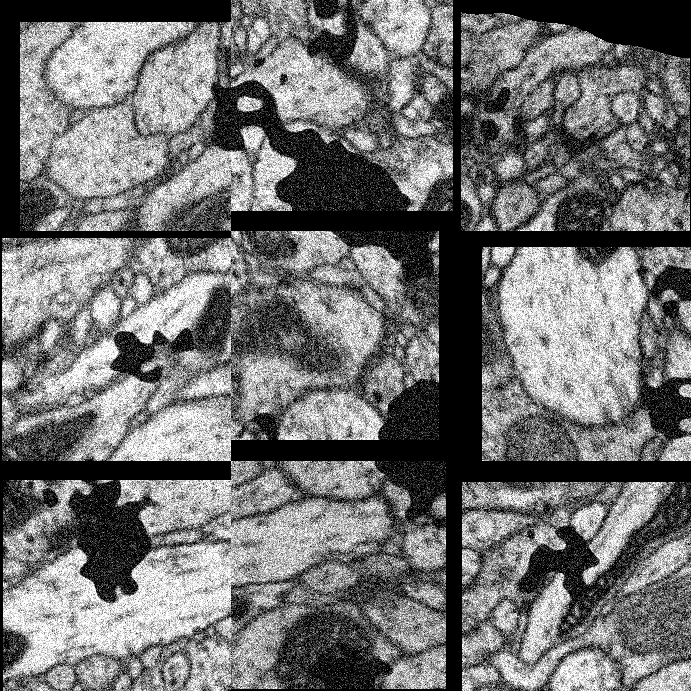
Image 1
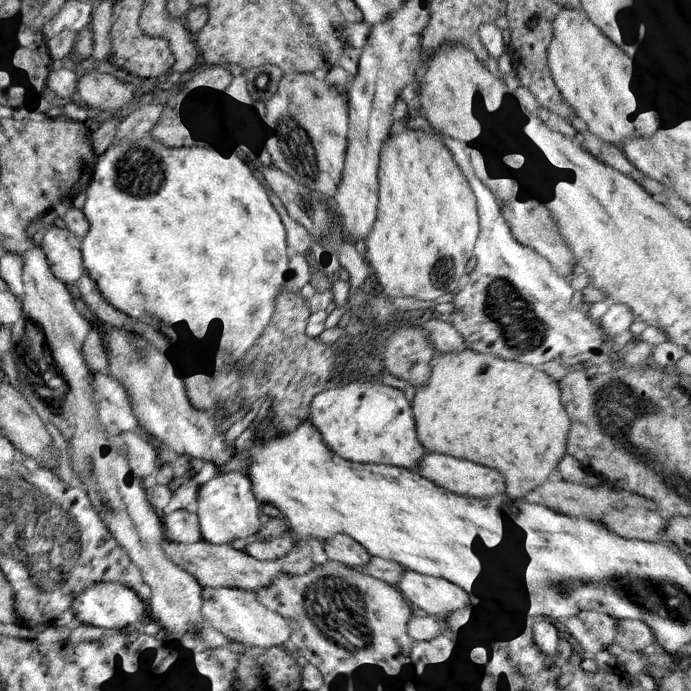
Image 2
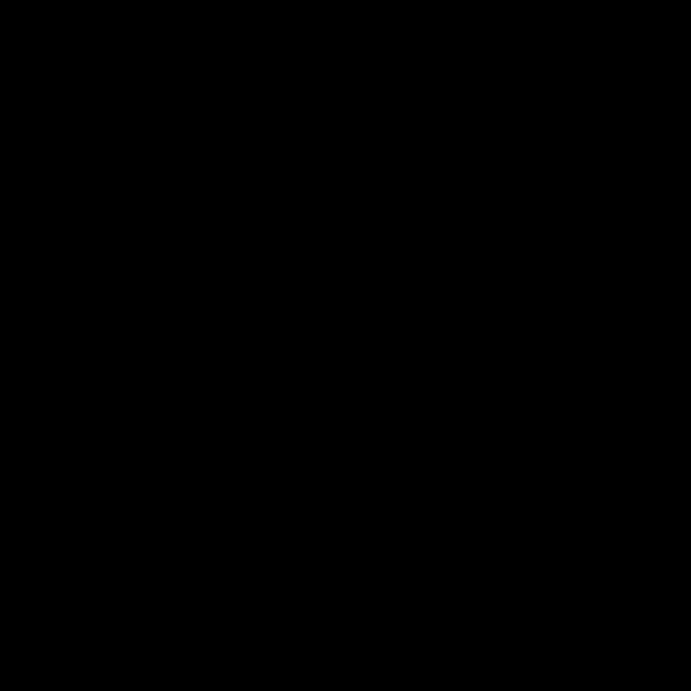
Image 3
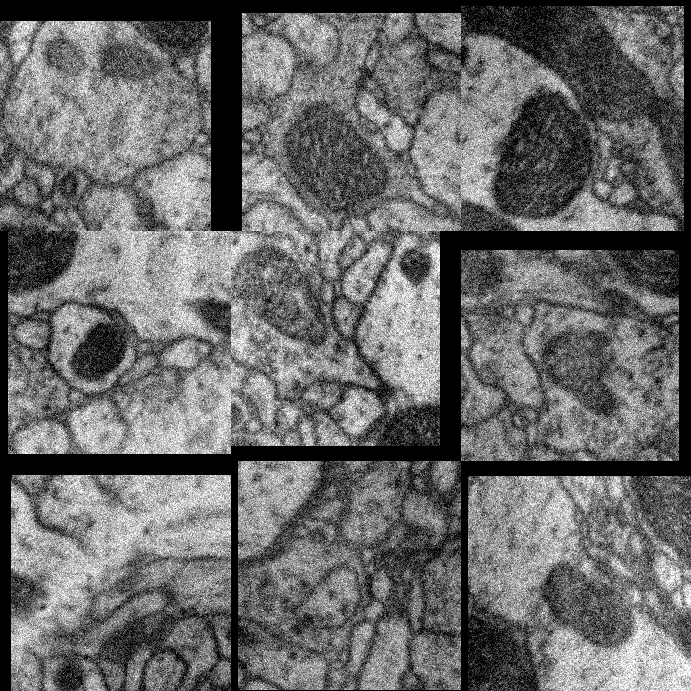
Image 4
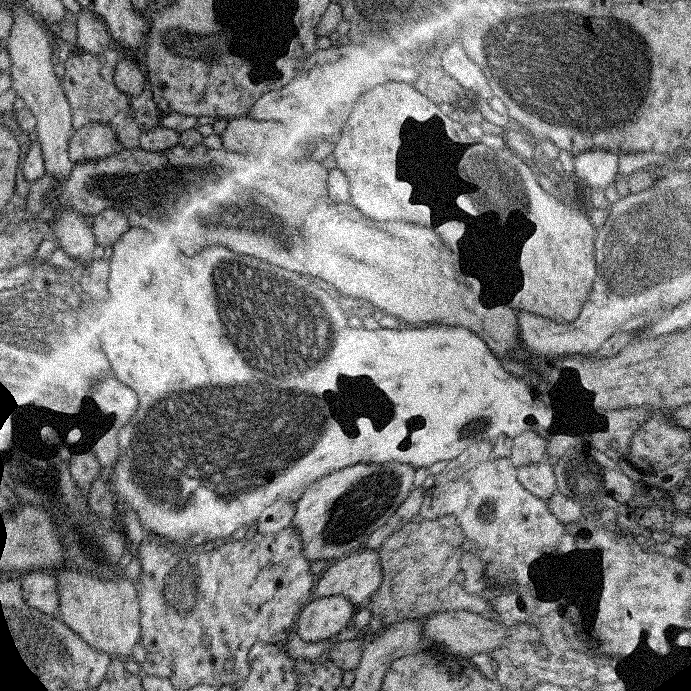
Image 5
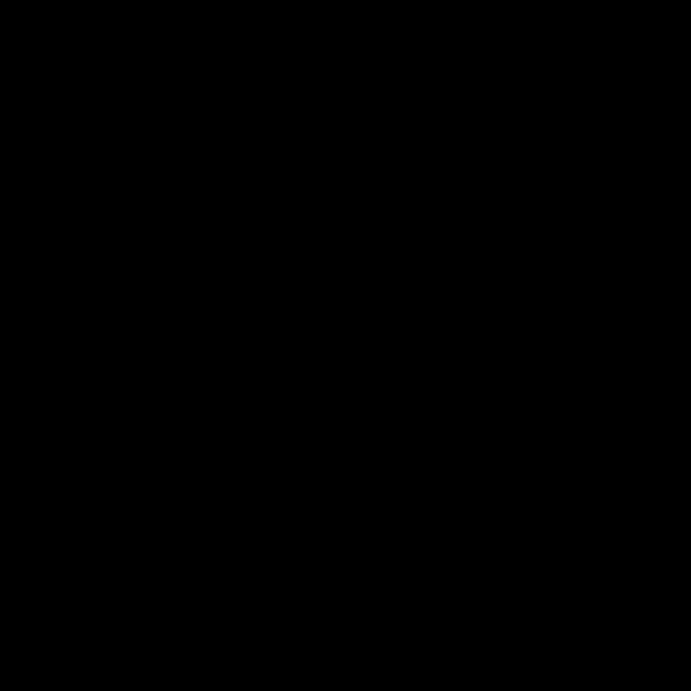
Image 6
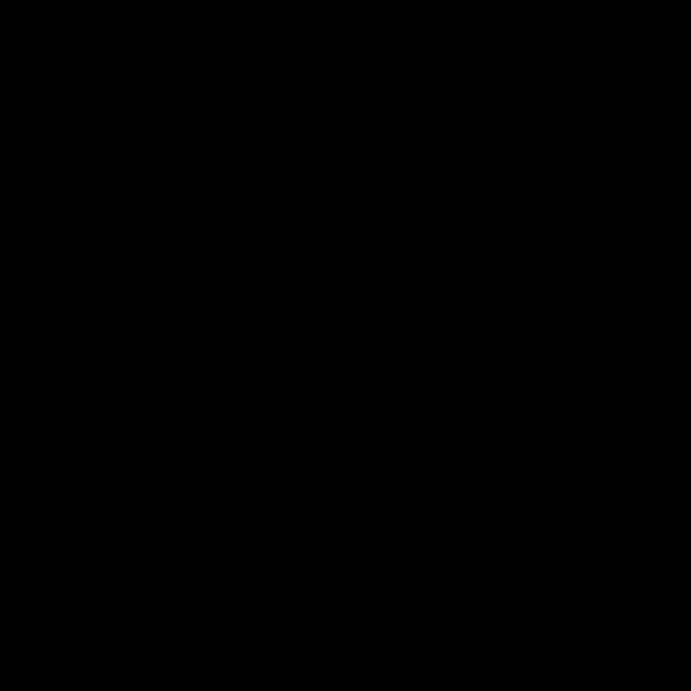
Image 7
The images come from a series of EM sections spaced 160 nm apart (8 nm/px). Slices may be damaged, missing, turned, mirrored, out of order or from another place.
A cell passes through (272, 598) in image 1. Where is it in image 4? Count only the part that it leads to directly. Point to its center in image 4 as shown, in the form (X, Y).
(75, 682)

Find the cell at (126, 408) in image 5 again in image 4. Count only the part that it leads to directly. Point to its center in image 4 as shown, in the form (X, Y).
(360, 408)

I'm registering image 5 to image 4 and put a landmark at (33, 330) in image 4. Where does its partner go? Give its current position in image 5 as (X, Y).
(301, 501)

